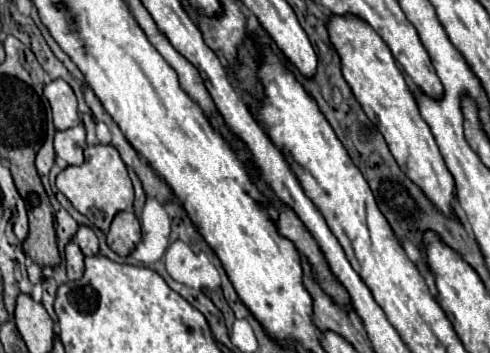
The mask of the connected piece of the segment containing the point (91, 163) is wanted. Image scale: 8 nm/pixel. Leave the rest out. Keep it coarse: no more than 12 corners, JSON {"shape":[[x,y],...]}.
{"shape":[[112,145],[84,149],[56,187],[104,233],[134,203]]}

